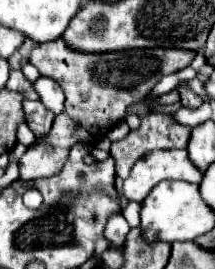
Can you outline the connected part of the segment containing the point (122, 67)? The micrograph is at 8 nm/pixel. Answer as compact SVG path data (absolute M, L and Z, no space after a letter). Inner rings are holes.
M65 39L35 45L29 63L39 69L41 75L55 79L65 91L65 111L57 115L49 137L33 143L19 161L19 173L23 181L35 181L41 177L57 175L73 145L97 145L117 123L127 115L127 109L139 103L161 79L161 75L177 73L187 67L195 53L185 49L129 49L117 53L75 53Z

